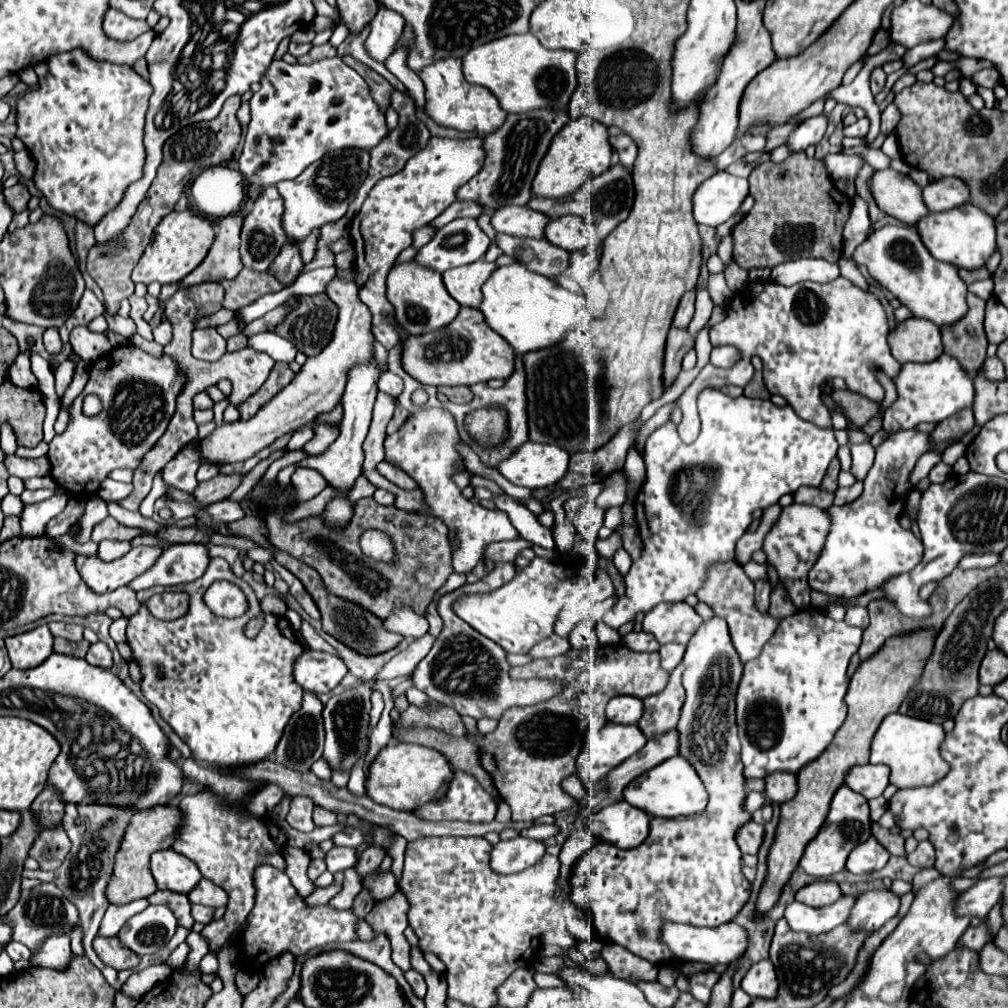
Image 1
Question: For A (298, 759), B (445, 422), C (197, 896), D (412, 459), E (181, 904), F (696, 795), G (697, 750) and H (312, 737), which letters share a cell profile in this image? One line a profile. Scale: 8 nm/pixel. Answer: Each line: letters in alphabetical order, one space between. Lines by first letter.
A H
B D
C
E
F
G

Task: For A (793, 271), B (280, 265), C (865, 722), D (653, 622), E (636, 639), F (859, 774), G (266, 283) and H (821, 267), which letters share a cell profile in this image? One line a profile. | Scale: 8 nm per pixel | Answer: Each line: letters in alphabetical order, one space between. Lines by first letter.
A H
B
C
D
E
F
G

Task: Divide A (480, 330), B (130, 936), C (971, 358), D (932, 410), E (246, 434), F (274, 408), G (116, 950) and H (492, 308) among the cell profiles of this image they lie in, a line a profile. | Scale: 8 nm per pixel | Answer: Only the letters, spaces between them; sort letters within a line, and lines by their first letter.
A
B
C
D
E F
G
H

